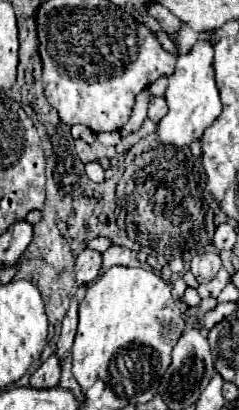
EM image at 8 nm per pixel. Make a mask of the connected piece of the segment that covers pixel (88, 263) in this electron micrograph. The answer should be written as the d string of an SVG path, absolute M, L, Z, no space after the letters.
M82 250L82 252L78 254L78 258L76 258L76 264L74 264L76 282L78 282L80 286L92 282L92 280L98 276L100 264L102 264L100 252L94 252L94 250Z

